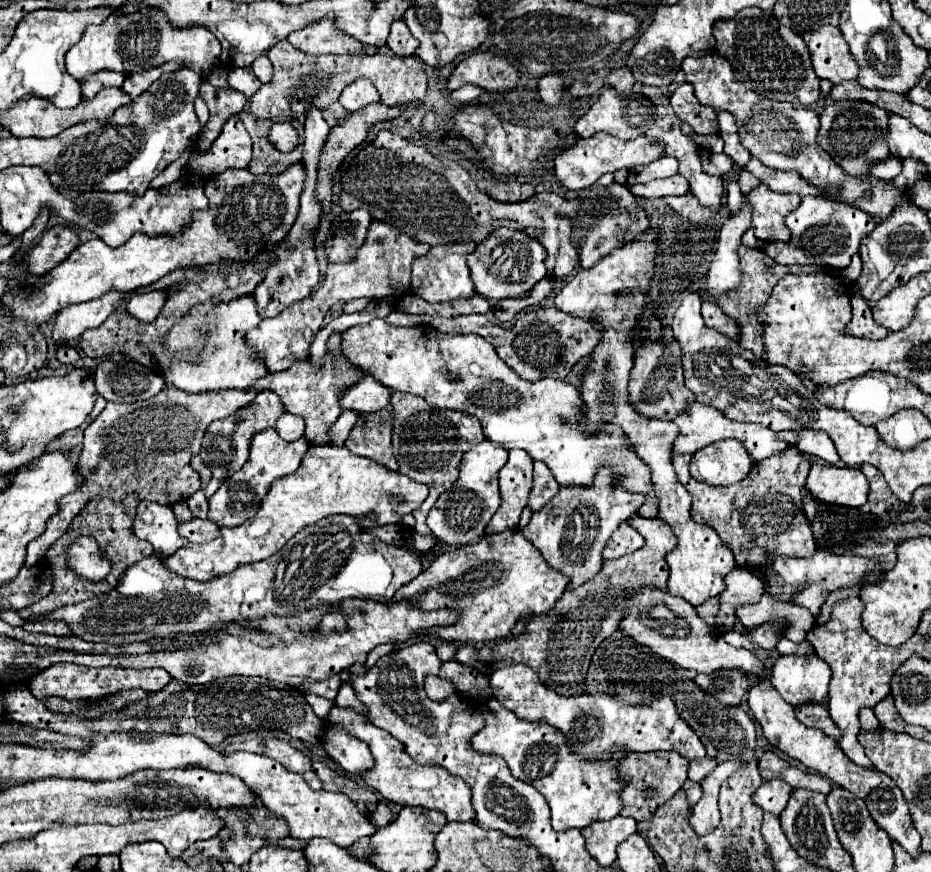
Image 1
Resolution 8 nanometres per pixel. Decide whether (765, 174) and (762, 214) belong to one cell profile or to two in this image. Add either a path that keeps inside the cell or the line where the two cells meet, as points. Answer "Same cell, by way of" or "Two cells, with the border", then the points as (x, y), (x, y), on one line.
Two cells, with the border (760, 184), (770, 187), (771, 191), (784, 194), (796, 193), (797, 195), (799, 195), (799, 197), (802, 198)

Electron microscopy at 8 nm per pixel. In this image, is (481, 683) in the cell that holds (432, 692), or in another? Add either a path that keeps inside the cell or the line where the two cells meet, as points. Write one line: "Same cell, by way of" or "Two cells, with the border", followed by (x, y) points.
Two cells, with the border (438, 675), (443, 679), (449, 679), (449, 681), (452, 681), (455, 684), (456, 690), (458, 690), (459, 693)

